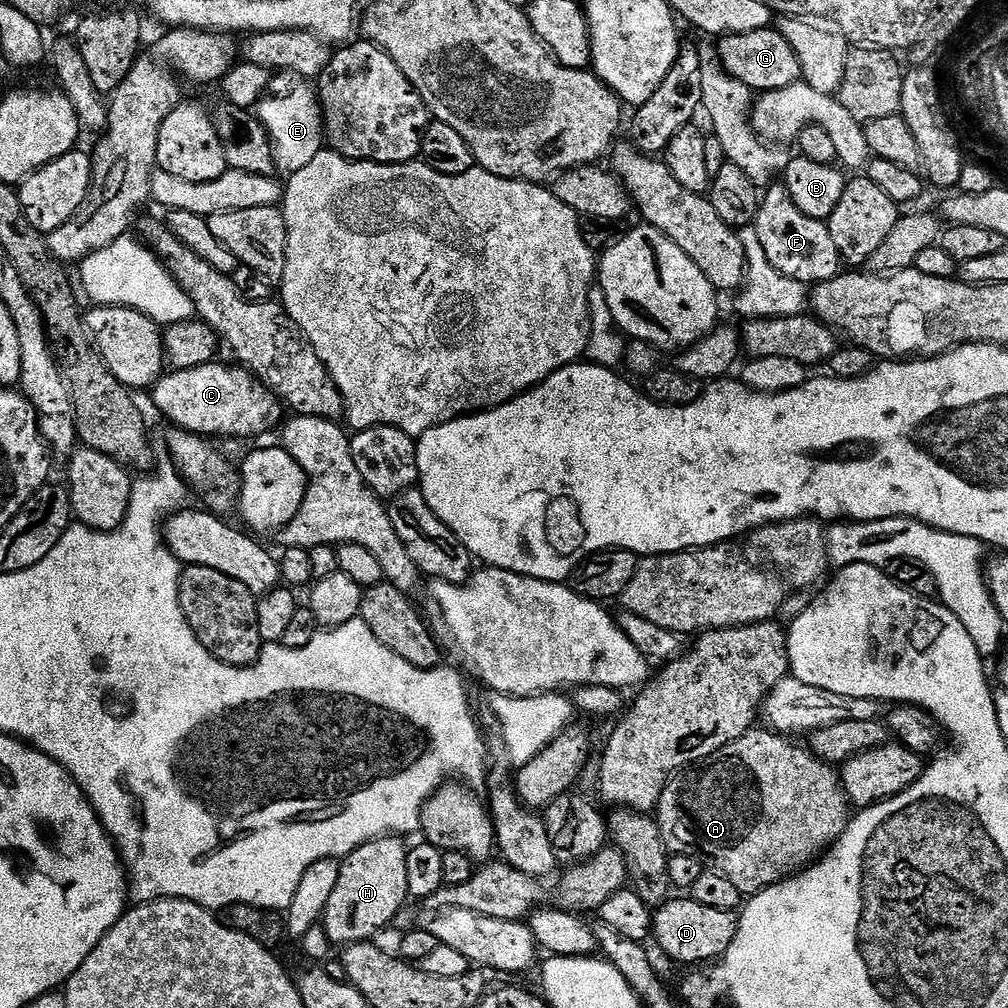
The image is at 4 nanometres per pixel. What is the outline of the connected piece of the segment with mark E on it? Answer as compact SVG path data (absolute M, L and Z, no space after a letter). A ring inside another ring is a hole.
M309 85L294 87L286 94L269 95L257 107L257 117L272 139L277 169L284 174L302 170L324 150L326 133L324 130L324 112L319 97Z

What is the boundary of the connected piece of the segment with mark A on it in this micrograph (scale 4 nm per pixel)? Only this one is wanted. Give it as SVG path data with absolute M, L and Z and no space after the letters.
M753 727L746 734L742 734L742 738L722 746L722 750L718 750L714 755L708 756L704 760L697 760L695 764L690 764L687 768L681 768L662 790L662 798L656 803L654 813L656 825L662 830L662 838L669 850L676 854L697 856L700 863L707 866L711 871L728 876L730 882L734 882L734 886L738 886L740 893L748 898L809 867L813 861L831 849L838 837L847 830L850 819L850 811L848 812L850 801L848 795L844 792L844 788L840 785L839 771L833 765L820 760L803 743L800 743L801 745L795 744L792 741L795 739L789 738L787 735L777 734L767 727L764 727L765 729L760 727Z

